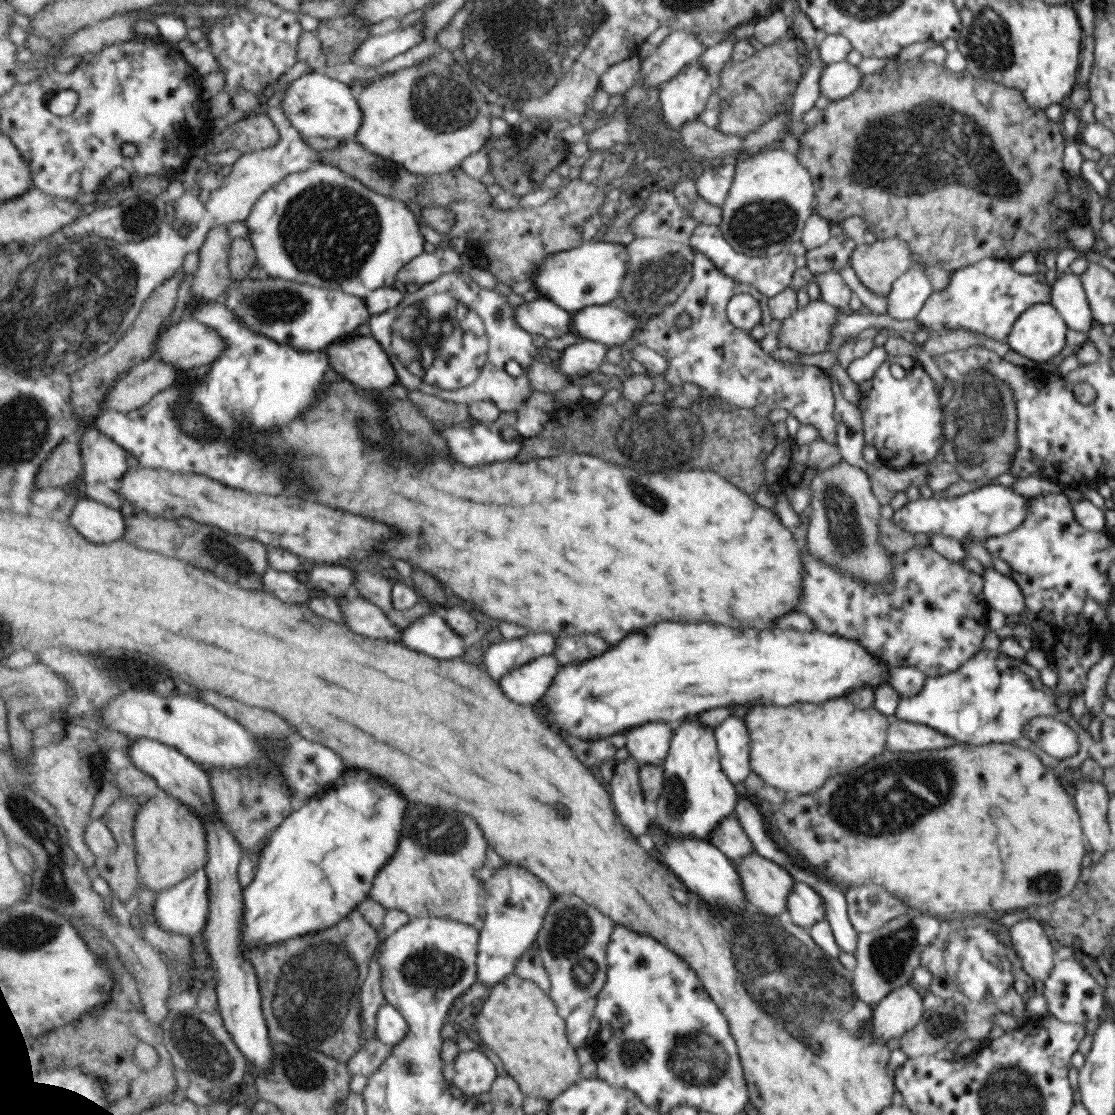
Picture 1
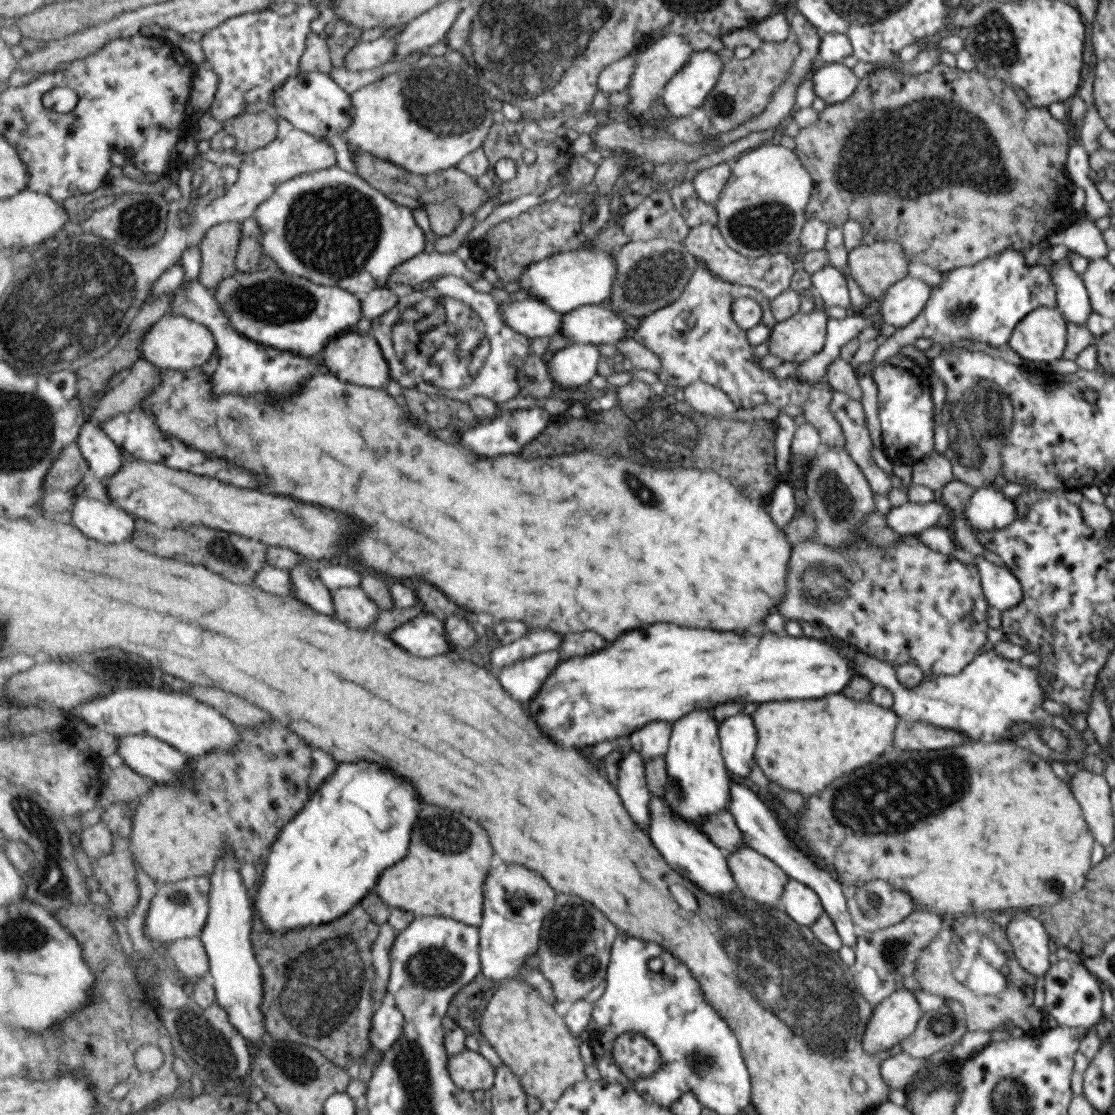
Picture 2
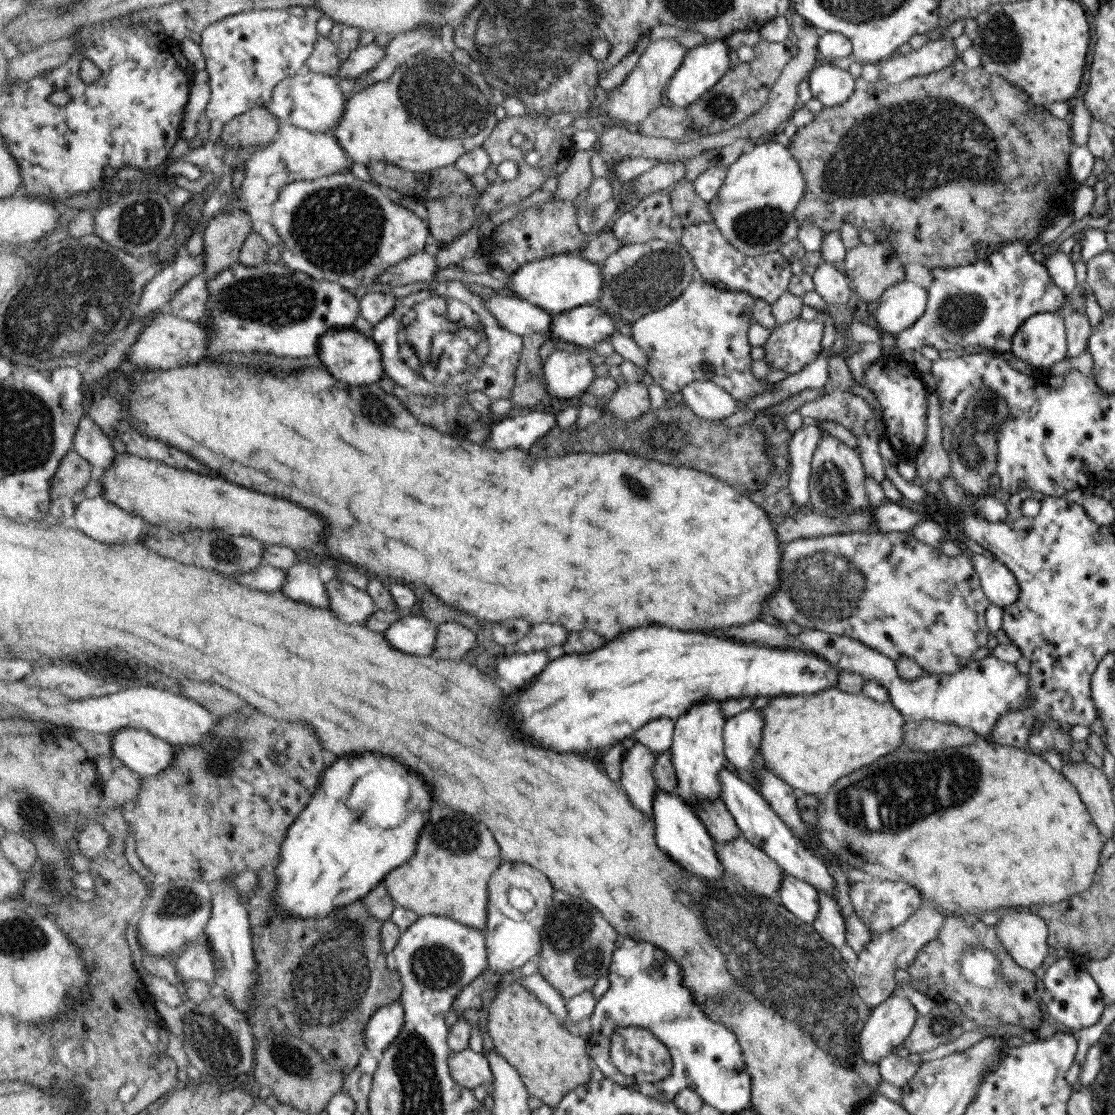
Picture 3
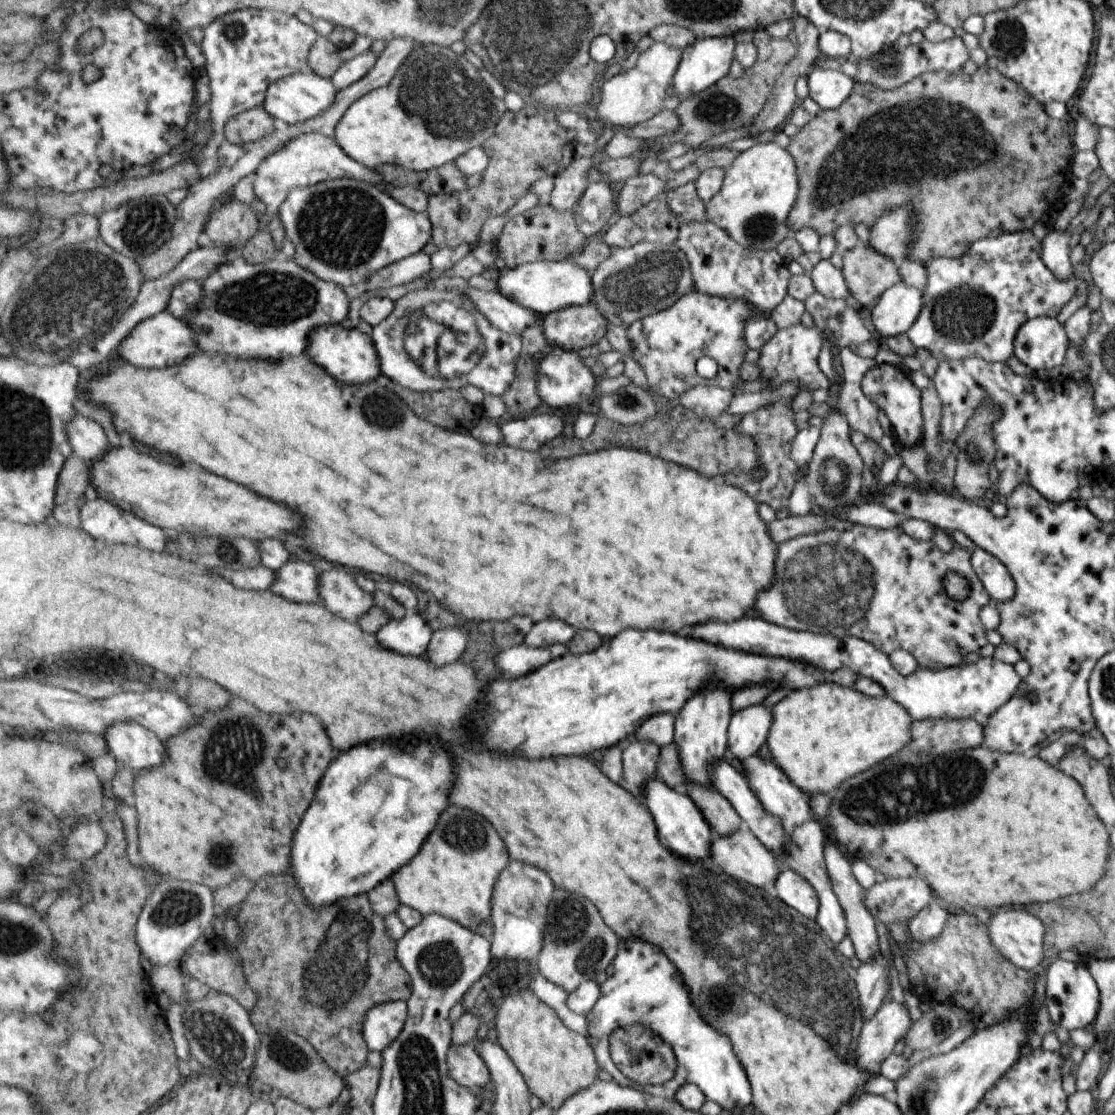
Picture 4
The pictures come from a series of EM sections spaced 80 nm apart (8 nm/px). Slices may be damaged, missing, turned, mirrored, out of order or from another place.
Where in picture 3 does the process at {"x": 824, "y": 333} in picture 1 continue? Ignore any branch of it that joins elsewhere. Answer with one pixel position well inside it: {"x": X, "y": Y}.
{"x": 792, "y": 346}

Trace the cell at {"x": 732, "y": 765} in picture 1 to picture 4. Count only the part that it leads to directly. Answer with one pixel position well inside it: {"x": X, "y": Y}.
{"x": 749, "y": 728}

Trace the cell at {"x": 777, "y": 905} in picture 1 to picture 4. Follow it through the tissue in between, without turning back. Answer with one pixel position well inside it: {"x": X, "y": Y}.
{"x": 744, "y": 857}

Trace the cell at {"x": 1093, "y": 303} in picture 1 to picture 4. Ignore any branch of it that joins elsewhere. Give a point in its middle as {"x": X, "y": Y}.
{"x": 1112, "y": 276}

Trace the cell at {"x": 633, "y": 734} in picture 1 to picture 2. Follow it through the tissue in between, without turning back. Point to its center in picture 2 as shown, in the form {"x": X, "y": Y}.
{"x": 653, "y": 743}

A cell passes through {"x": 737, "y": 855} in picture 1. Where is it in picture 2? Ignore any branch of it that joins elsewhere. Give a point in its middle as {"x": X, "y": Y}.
{"x": 722, "y": 828}

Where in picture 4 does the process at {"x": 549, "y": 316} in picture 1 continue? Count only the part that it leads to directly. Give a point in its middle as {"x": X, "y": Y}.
{"x": 510, "y": 317}

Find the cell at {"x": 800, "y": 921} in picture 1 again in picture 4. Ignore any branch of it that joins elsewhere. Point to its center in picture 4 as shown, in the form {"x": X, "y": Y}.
{"x": 792, "y": 888}

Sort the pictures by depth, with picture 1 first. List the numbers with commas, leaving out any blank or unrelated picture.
1, 2, 3, 4

